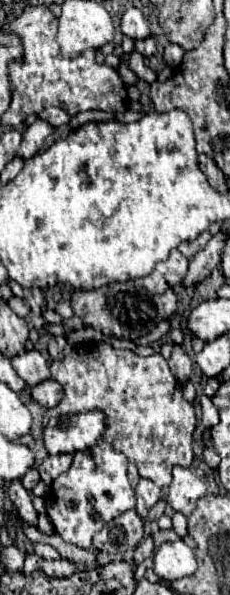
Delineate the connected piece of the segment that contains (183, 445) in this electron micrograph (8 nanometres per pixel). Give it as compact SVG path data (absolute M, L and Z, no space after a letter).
M94 341L74 349L64 361L52 363L50 373L52 379L64 387L66 395L54 409L48 409L46 419L92 409L104 411L108 423L104 441L108 441L118 453L124 453L128 461L138 467L138 473L160 489L170 485L174 465L190 467L194 459L194 407L182 397L182 387L160 353L140 357L134 351L114 349L104 341Z

